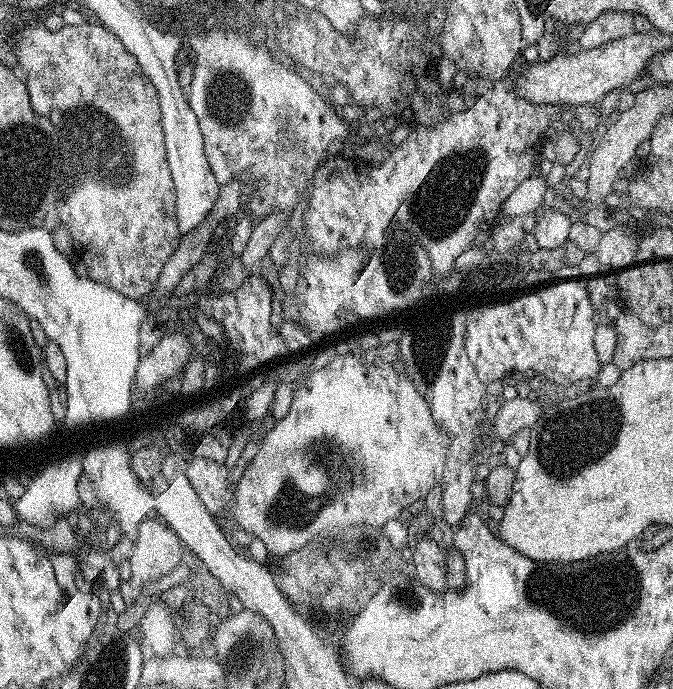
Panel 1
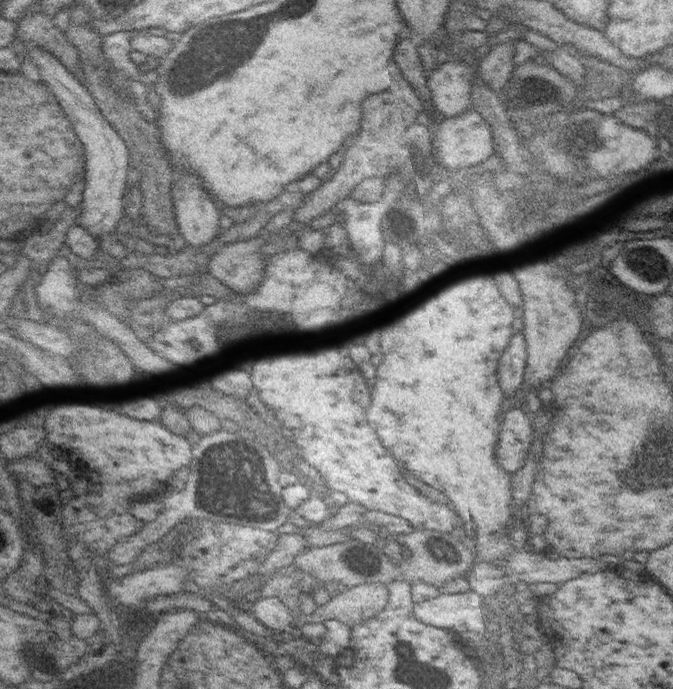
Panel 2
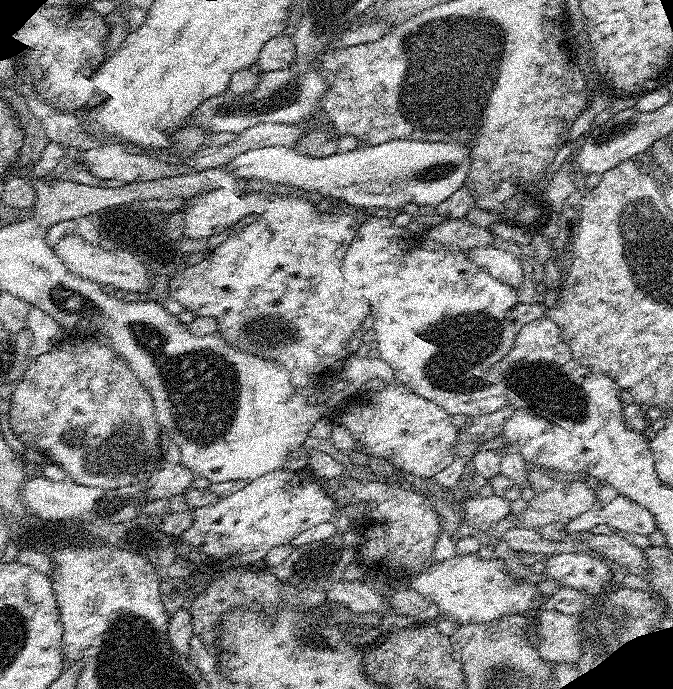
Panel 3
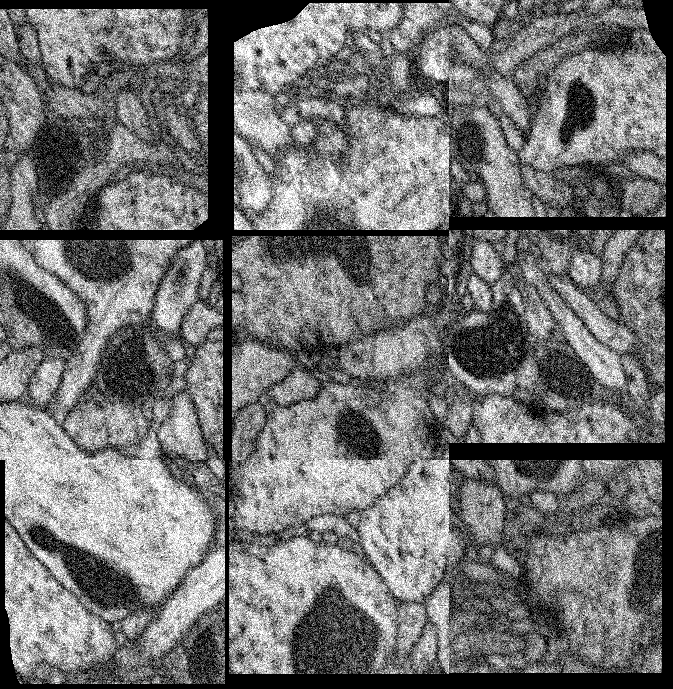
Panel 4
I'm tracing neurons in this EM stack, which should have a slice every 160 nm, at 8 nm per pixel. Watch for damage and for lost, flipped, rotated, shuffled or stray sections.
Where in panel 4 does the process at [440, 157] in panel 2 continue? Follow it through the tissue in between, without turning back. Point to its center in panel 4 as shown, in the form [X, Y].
[34, 308]

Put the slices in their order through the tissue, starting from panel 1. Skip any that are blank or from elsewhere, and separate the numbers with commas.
1, 3, 4, 2

